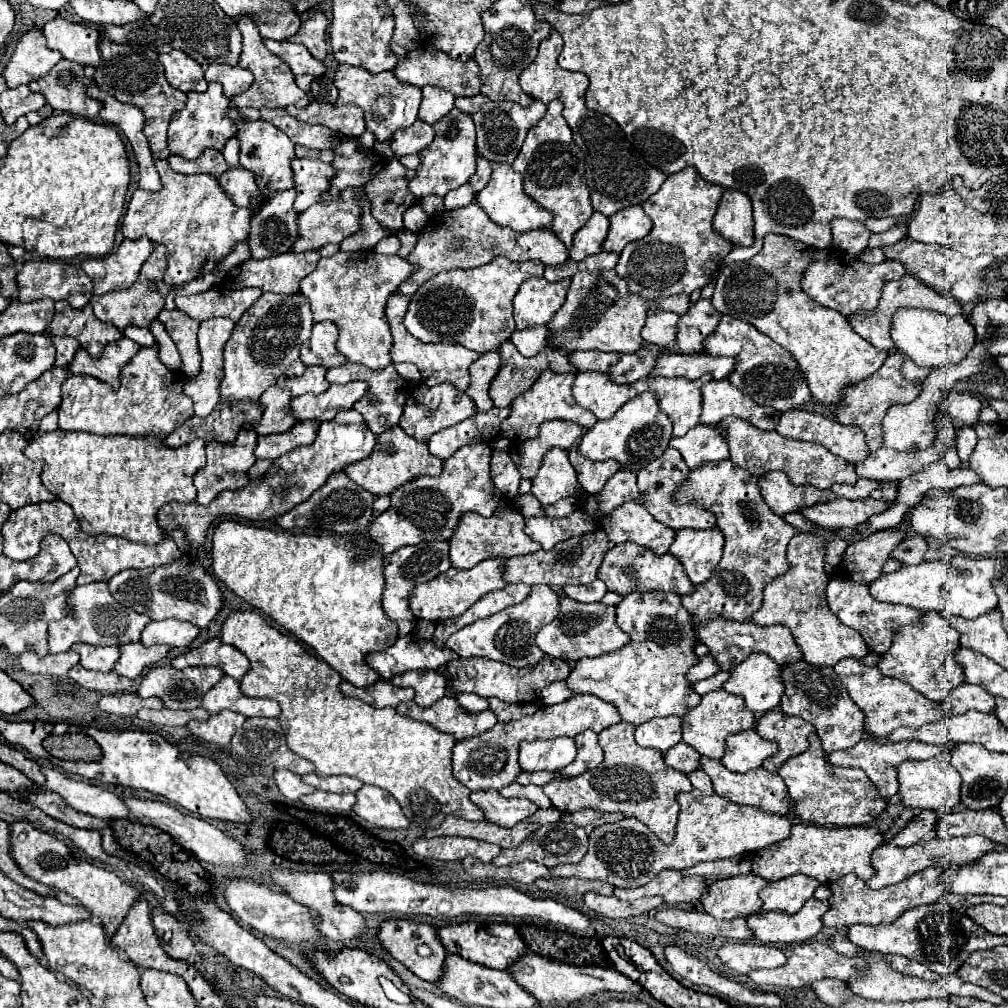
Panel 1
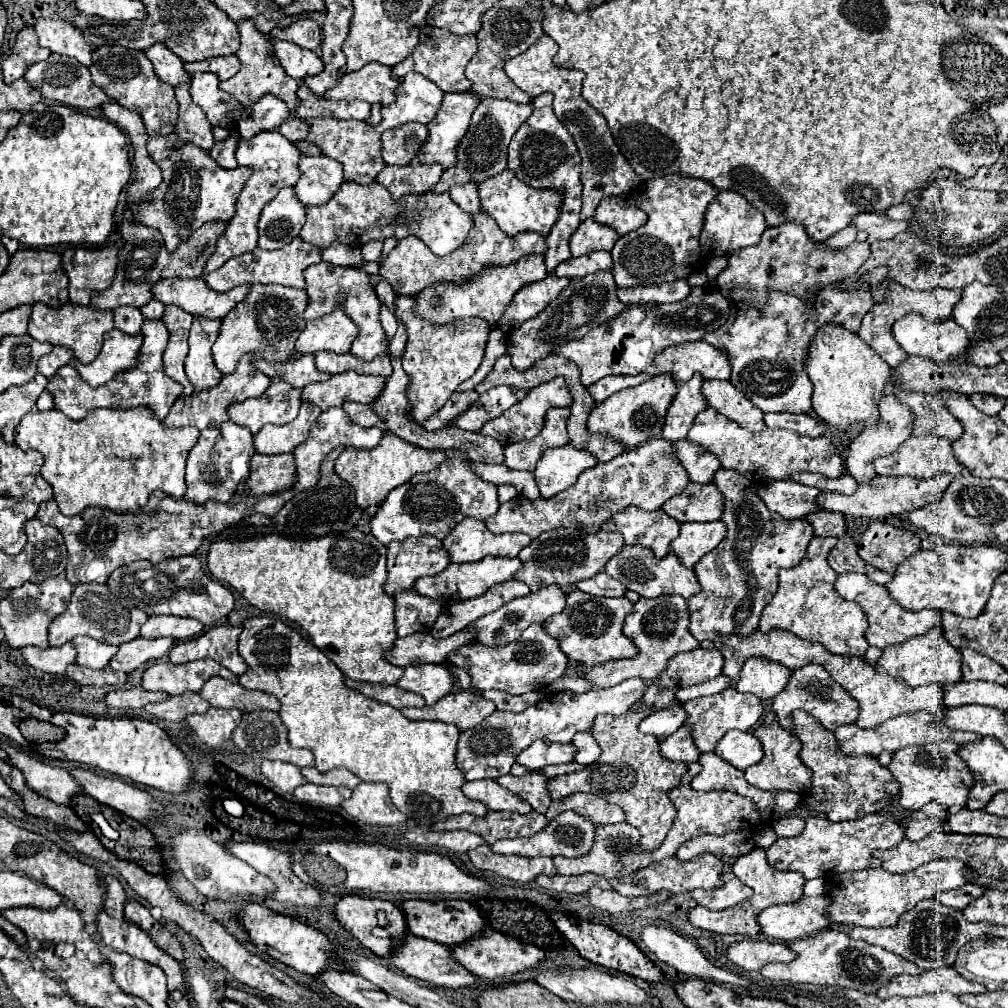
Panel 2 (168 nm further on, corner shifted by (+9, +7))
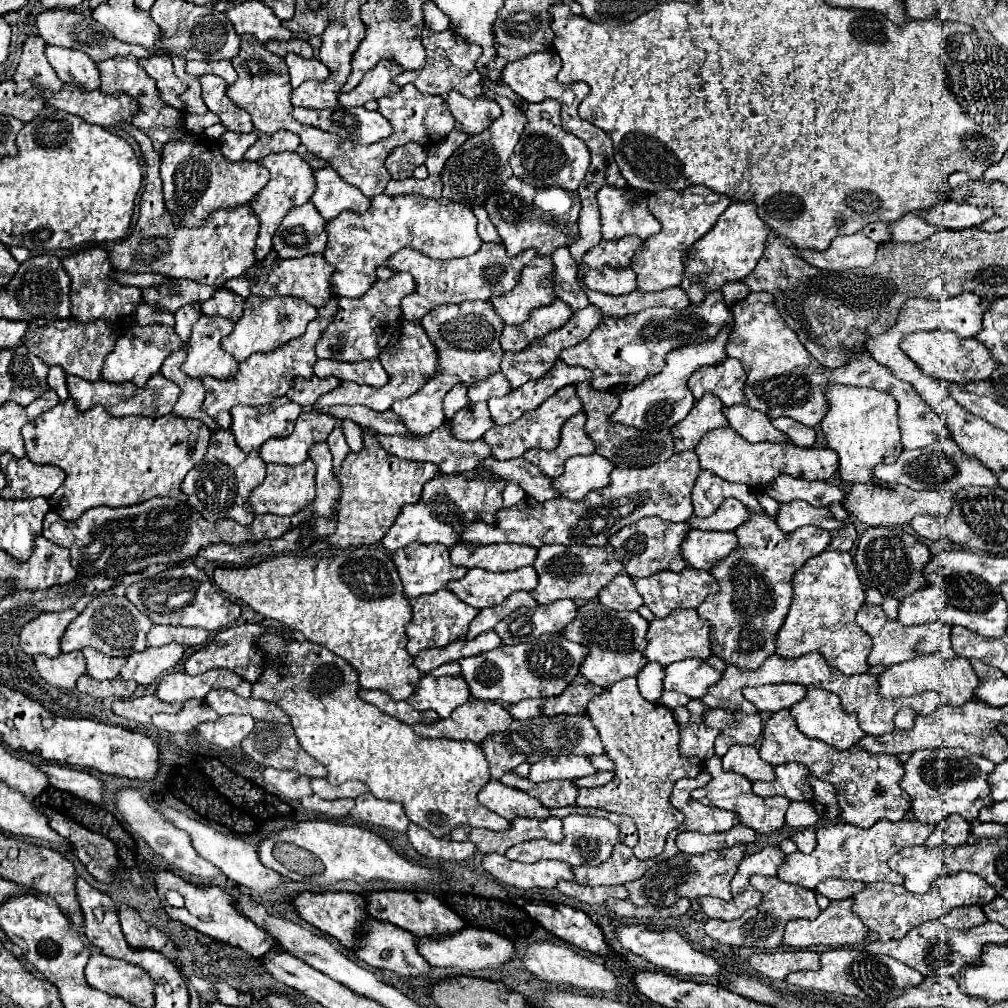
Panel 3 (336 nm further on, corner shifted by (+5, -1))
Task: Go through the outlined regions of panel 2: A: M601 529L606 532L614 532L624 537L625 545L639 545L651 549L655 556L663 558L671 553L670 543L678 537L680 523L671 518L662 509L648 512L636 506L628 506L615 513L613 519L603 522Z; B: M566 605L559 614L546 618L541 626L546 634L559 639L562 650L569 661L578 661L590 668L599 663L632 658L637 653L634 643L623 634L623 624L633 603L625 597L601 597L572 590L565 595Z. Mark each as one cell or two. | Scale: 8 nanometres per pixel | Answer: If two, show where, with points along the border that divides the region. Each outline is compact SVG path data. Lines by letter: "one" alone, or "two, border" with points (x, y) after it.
A: one
B: one

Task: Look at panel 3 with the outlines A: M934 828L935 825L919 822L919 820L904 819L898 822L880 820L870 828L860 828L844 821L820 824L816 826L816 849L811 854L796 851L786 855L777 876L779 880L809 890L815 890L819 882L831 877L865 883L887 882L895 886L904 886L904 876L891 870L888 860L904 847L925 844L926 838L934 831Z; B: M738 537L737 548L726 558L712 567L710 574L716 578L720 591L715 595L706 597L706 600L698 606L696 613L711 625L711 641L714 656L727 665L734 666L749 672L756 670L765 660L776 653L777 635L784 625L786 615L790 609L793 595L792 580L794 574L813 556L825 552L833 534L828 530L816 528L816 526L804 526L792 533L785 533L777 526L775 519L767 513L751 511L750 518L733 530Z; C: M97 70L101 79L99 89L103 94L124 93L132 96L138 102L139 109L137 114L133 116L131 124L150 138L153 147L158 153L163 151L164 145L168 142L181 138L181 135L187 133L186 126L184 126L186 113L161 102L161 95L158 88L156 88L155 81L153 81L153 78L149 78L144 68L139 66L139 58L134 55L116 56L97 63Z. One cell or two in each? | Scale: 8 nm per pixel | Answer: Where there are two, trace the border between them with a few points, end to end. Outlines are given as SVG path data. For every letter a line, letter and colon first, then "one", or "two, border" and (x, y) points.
A: one
B: one
C: one

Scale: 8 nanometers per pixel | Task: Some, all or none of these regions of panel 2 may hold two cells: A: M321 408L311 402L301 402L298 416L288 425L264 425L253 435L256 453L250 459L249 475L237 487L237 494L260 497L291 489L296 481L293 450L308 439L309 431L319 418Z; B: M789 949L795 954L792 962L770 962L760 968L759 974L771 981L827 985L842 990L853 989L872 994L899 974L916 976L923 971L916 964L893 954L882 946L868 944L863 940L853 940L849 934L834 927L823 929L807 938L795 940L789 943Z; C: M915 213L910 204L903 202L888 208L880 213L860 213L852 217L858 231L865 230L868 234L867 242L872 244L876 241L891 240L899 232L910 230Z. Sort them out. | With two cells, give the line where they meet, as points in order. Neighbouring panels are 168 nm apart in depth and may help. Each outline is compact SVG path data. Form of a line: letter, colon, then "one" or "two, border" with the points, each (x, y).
A: two, border (256, 453), (274, 453), (292, 453)
B: one
C: two, border (882, 213), (896, 220), (905, 219), (910, 222)

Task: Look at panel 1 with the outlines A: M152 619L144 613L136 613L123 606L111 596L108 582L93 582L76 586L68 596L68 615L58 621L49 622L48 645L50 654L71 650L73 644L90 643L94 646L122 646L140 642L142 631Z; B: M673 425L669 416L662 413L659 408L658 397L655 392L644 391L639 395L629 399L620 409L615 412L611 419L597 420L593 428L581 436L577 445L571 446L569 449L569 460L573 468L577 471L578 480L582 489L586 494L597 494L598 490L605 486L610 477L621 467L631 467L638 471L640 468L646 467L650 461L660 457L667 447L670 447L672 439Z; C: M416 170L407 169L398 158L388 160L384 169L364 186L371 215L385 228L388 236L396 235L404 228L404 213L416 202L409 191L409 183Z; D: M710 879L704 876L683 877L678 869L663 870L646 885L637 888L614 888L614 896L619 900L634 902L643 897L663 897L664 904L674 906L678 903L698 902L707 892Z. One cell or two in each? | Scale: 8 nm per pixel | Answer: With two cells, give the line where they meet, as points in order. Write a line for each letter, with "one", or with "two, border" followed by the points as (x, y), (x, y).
A: one
B: two, border (577, 445), (578, 450), (582, 454), (593, 460), (612, 458), (621, 466)
C: one
D: one

